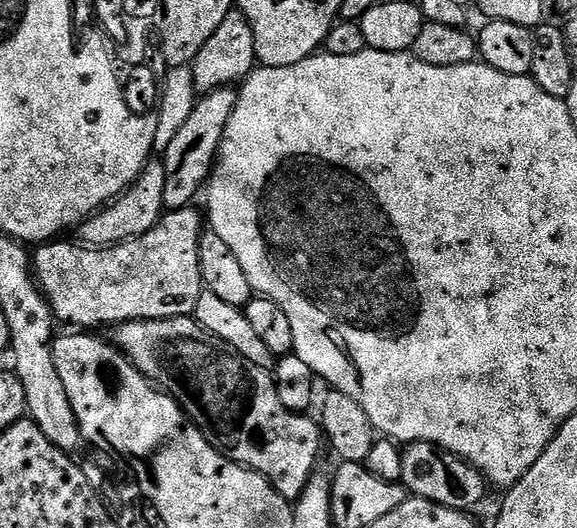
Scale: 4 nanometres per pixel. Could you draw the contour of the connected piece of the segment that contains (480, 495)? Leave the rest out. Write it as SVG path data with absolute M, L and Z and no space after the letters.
M414 441L403 446L400 481L411 496L442 505L448 511L472 511L475 505L483 503L484 496L490 492L488 480L479 469L453 453L441 452L425 441Z

